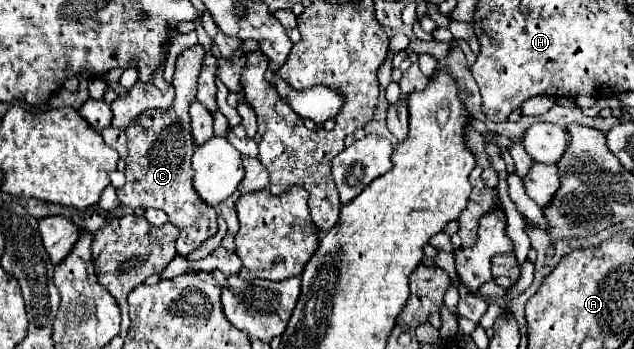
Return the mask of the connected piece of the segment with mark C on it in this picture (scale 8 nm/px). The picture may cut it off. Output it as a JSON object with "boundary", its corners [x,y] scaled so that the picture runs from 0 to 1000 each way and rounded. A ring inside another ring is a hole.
{"boundary":[[[304,129],[292,140],[279,163],[276,192],[276,289],[263,318],[235,312],[222,324],[203,364],[200,364],[200,421],[203,444],[197,456],[200,484],[197,507],[200,524],[185,547],[191,593],[207,599],[254,599],[263,610],[267,639],[282,650],[285,673],[279,679],[279,725],[295,731],[311,713],[326,679],[342,668],[342,610],[333,587],[326,587],[304,536],[304,473],[301,450],[308,433],[308,393],[301,381],[301,335],[298,335],[298,295],[308,284],[311,266],[311,215],[317,198],[317,158],[323,158],[320,129]]]}

